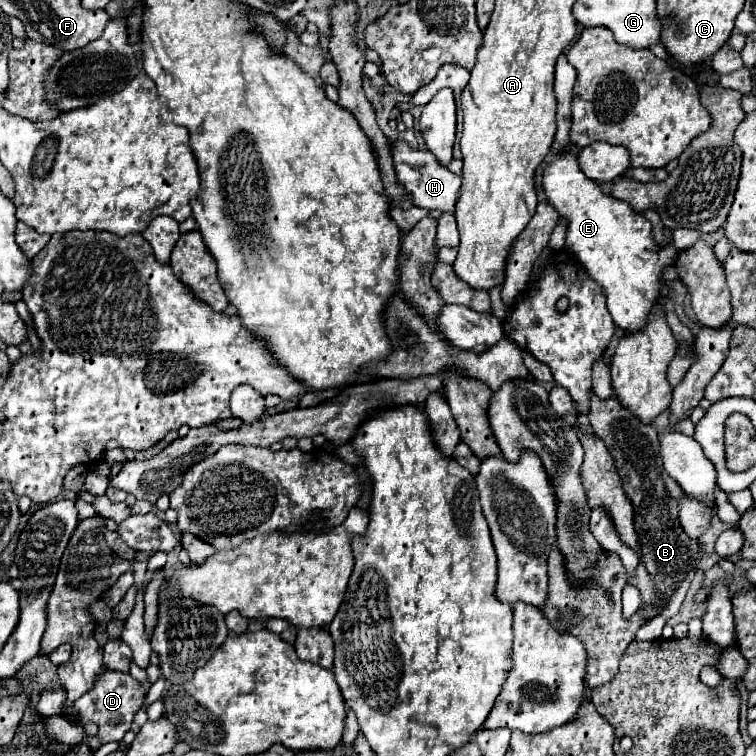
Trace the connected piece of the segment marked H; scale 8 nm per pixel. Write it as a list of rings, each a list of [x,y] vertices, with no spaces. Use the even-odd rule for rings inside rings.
[[[392,143],[392,155],[394,155],[394,163],[396,163],[394,169],[398,175],[398,181],[404,183],[408,193],[412,193],[416,207],[424,207],[424,209],[440,211],[440,213],[454,213],[458,191],[462,187],[460,175],[442,167],[434,155],[428,155],[428,151],[412,149],[406,143]]]

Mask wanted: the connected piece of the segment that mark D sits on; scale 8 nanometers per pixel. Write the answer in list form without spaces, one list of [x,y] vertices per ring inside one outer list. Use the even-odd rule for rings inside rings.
[[[106,669],[96,677],[96,683],[92,685],[92,689],[86,691],[80,699],[76,699],[76,705],[74,705],[76,711],[78,711],[76,723],[86,725],[88,721],[94,721],[98,725],[98,735],[96,737],[102,745],[110,743],[110,741],[122,741],[124,733],[132,725],[132,719],[134,719],[136,711],[142,707],[144,697],[146,697],[146,691],[128,673]]]

